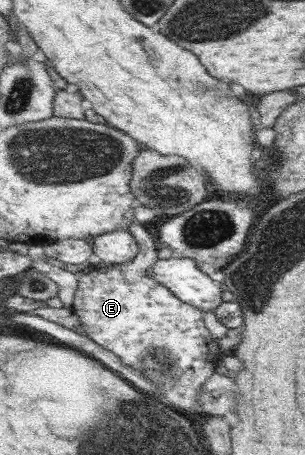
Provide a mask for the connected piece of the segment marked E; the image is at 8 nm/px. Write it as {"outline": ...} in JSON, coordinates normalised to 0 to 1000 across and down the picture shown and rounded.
{"outline":[[[446,488],[420,497],[426,514],[459,536],[459,554],[439,571],[400,582],[348,580],[331,591],[266,600],[236,681],[259,695],[266,719],[321,756],[390,782],[407,800],[446,809],[515,848],[515,873],[600,905],[669,908],[659,901],[659,862],[685,831],[708,822],[728,774],[715,745],[695,743],[669,712],[669,686],[636,670],[590,659],[548,629],[498,604],[495,589],[525,571],[498,510],[479,492]]]}

